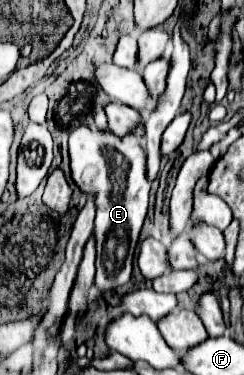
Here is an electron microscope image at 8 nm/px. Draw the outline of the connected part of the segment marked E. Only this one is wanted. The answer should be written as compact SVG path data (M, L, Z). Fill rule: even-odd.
M76 124L70 130L70 168L74 182L88 194L96 196L96 290L98 294L110 292L114 286L124 286L132 278L132 264L136 254L138 236L148 214L150 182L146 180L144 150L138 136L124 138L112 132L90 130L86 124ZM116 160L116 184L112 174L112 162Z

